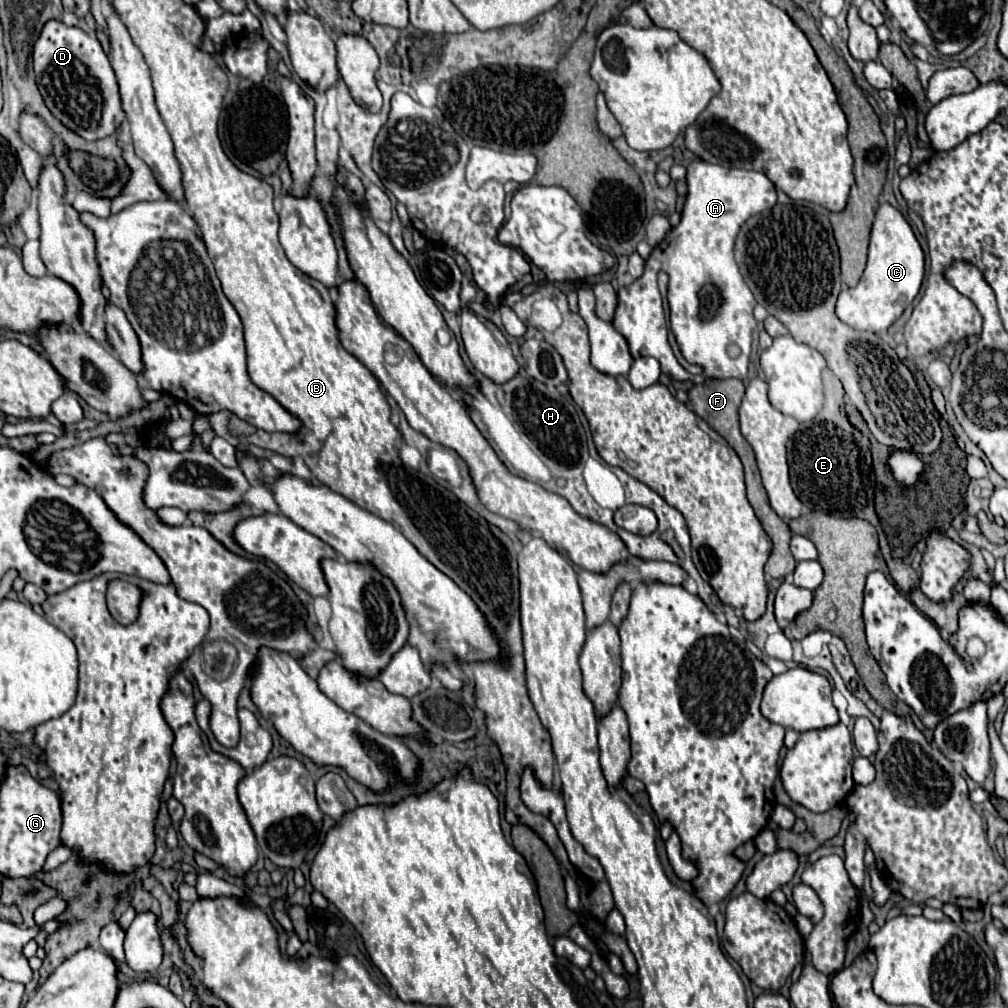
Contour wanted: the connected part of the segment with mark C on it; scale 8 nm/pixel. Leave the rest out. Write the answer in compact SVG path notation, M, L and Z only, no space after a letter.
M888 202L880 204L872 226L866 270L854 288L844 288L836 302L836 316L854 330L882 332L890 328L916 298L924 278L924 252L904 216Z

